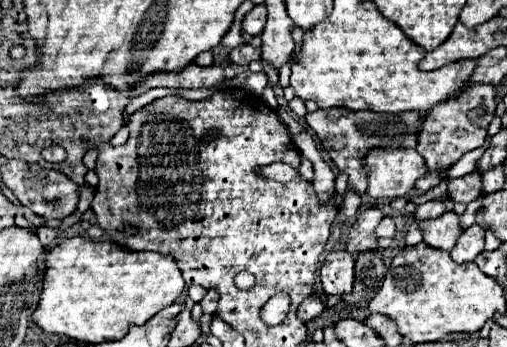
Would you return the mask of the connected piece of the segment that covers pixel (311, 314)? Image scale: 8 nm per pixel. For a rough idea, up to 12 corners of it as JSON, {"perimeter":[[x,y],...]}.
{"perimeter":[[306,297],[296,315],[302,323],[322,313],[322,303],[316,297]]}

